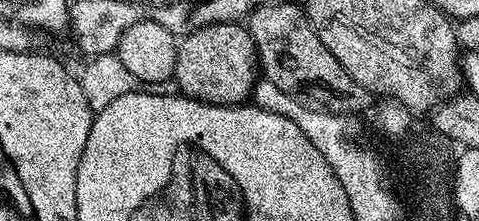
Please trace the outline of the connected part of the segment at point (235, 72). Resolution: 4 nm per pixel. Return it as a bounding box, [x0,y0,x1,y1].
[173,22,260,106]

